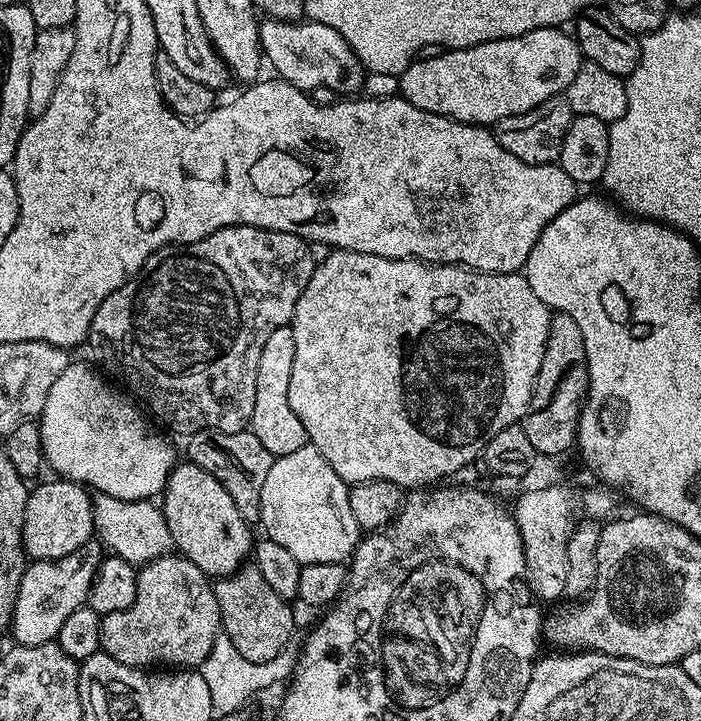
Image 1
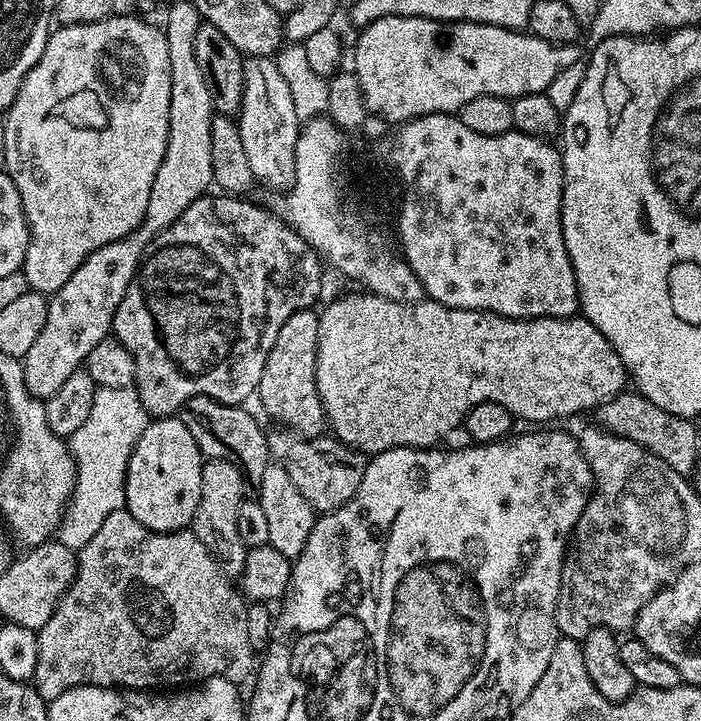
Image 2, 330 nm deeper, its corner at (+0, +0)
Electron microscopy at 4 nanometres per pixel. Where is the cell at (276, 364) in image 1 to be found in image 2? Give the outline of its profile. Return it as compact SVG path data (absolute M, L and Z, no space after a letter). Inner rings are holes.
M305 310L290 314L278 330L278 338L274 338L274 346L266 358L266 366L262 366L262 378L256 388L256 396L264 407L264 412L272 420L277 420L277 425L283 426L289 433L300 438L323 436L326 432L326 417L322 398L316 389L316 351L318 350L318 322L319 315L315 311Z

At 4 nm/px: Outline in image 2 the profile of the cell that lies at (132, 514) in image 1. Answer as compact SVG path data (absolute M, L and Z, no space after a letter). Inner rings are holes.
M135 387L97 388L90 415L70 437L70 451L76 463L76 485L60 519L58 539L61 544L73 550L84 548L86 542L98 534L102 522L124 508L130 454L149 423L148 411L142 406Z

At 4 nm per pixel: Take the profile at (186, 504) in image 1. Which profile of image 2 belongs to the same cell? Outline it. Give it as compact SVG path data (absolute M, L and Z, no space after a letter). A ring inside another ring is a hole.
M156 418L148 425L148 429L138 438L134 450L130 454L126 486L124 487L124 508L142 526L155 532L178 532L187 529L194 518L194 510L198 510L198 498L202 494L202 466L205 457L198 442L190 434L190 430L178 418Z

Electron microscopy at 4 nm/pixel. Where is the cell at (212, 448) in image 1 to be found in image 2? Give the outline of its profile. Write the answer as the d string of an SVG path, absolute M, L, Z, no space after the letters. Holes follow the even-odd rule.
M191 396L180 407L178 419L188 427L205 457L231 460L249 485L258 486L270 463L268 438L265 429L260 429L259 422L246 409L244 406L223 404L209 396Z

